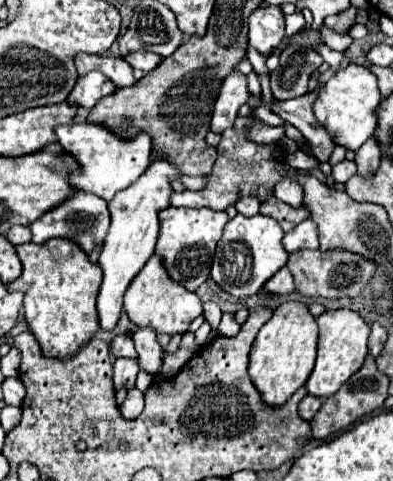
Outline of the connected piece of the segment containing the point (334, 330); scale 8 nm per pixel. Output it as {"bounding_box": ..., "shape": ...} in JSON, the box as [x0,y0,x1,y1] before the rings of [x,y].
{"bounding_box":[307,309,369,397],"shape":[[[335,309],[325,311],[317,319],[319,327],[319,341],[317,341],[317,363],[315,369],[307,381],[307,393],[315,397],[331,397],[339,391],[339,387],[363,367],[365,355],[367,355],[367,337],[369,337],[369,325],[365,319],[349,309]]]}

